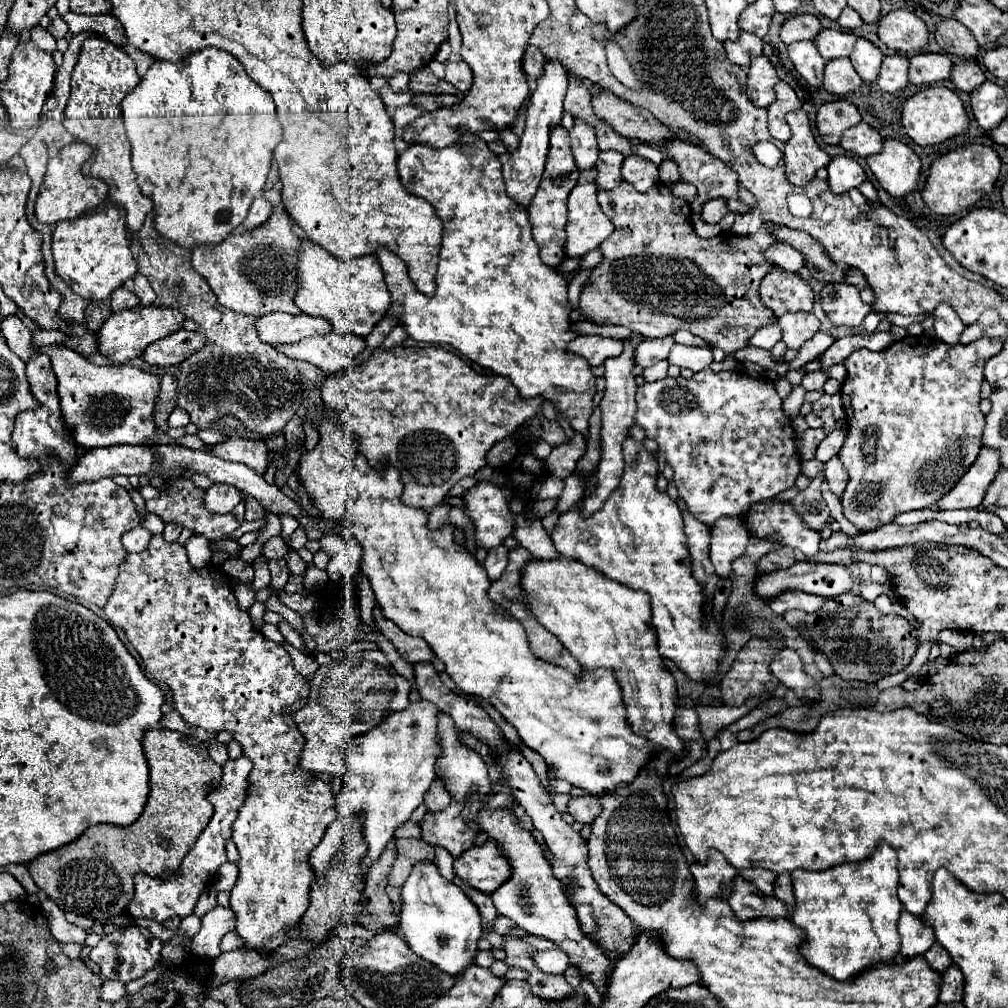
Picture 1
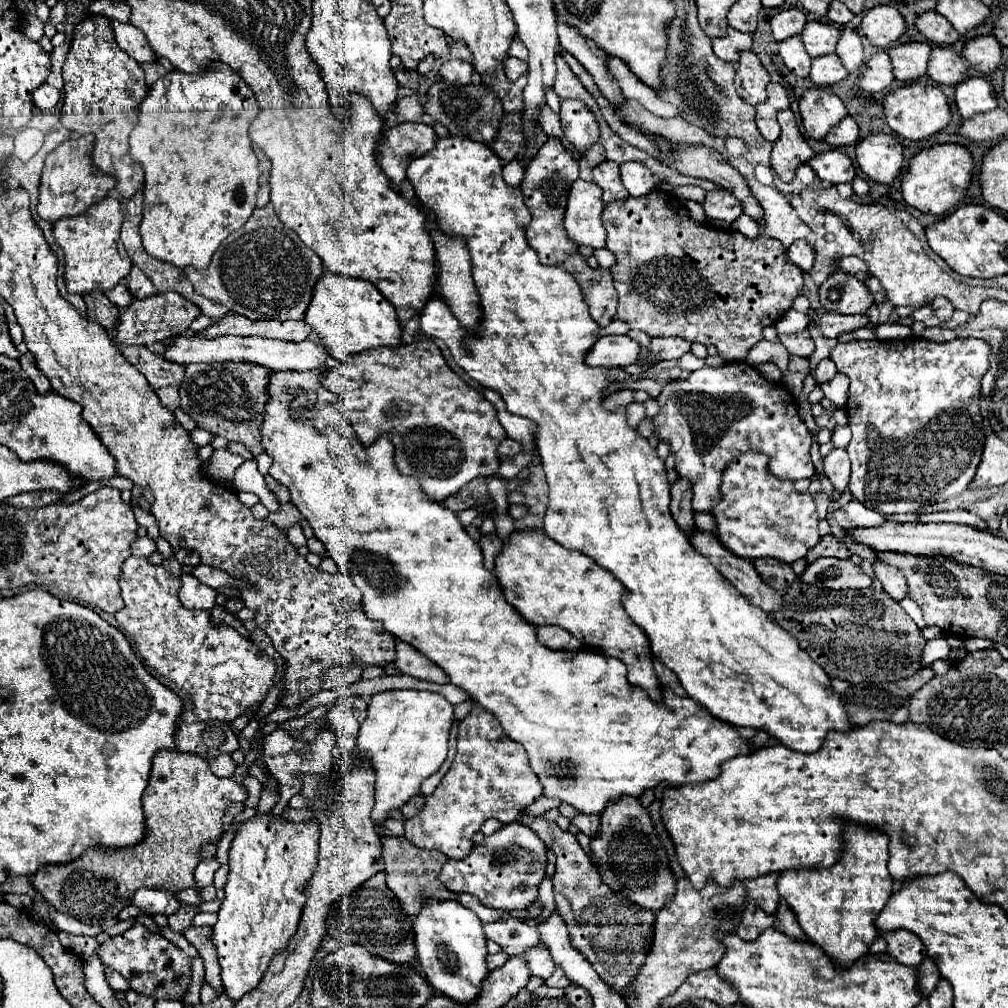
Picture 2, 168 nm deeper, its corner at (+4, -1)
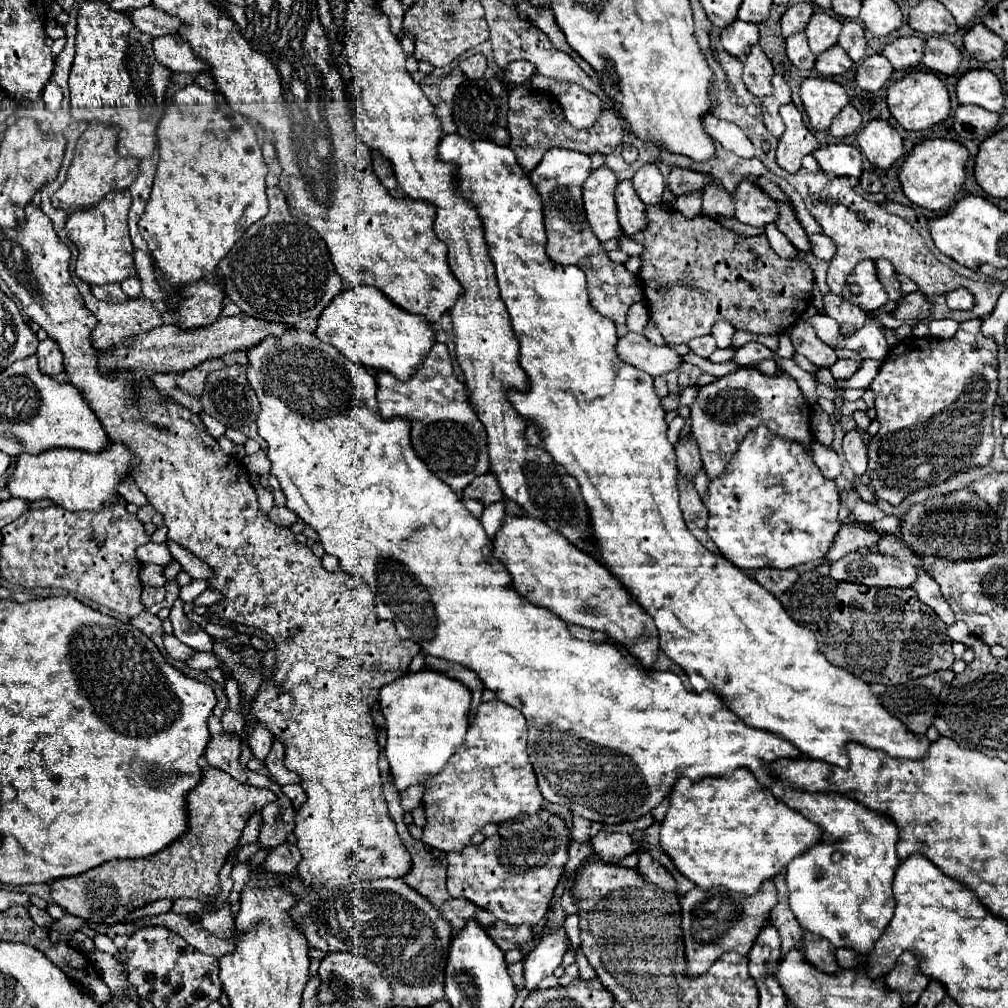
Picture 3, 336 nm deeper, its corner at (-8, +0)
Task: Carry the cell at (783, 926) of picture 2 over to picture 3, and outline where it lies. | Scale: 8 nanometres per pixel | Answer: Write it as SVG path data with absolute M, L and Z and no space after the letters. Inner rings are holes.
M804 930L802 946L804 946L804 954L806 954L808 962L812 962L818 970L828 972L828 974L838 970L838 964L836 964L836 958L834 958L836 948L826 938L820 938L818 934Z

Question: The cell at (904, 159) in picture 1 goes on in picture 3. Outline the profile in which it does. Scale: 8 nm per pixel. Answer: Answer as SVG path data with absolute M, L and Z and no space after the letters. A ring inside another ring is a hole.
M872 120L858 132L860 150L880 170L892 168L904 156L902 136L886 122Z

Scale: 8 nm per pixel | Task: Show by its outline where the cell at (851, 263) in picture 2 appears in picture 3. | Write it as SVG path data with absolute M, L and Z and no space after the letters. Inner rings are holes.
M876 260L874 264L876 264L876 270L878 270L878 278L880 278L884 290L888 292L890 300L898 302L902 298L902 292L900 292L900 286L898 286L900 282L896 278L896 272L894 272L892 264L888 260Z

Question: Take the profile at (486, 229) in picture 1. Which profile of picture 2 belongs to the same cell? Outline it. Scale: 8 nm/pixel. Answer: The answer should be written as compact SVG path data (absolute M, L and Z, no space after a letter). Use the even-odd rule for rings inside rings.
M444 137L444 139L438 139L437 147L434 149L434 153L426 153L418 159L414 159L408 167L408 181L412 183L414 187L414 193L416 197L422 201L422 205L426 209L430 209L440 227L444 229L446 235L460 235L466 239L468 243L468 251L472 255L472 275L474 275L474 283L476 283L476 289L480 293L480 299L482 299L482 311L484 311L484 317L480 321L480 331L478 335L468 335L458 319L452 315L452 311L448 311L448 305L444 305L440 299L430 299L420 315L420 327L424 331L426 337L438 337L442 339L448 349L452 351L452 357L454 361L474 379L478 381L482 387L486 389L492 389L496 393L502 395L504 403L506 403L506 409L508 413L512 415L518 415L518 417L526 417L530 421L536 423L536 431L534 431L534 445L538 449L538 455L542 459L542 469L546 473L546 481L550 485L550 503L548 503L548 511L546 511L546 517L544 517L544 531L556 541L560 543L562 547L566 549L576 549L588 557L594 559L594 563L598 563L600 567L604 567L606 571L610 571L626 589L626 595L622 597L622 603L624 603L624 609L626 613L630 615L630 619L648 635L650 639L650 647L652 647L652 655L662 661L668 669L672 669L676 673L676 677L680 679L684 691L696 699L698 703L702 703L714 717L730 723L730 725L736 725L736 727L752 727L752 729L760 729L760 731L766 731L768 735L772 735L774 739L778 739L778 743L782 743L784 747L792 749L792 751L800 751L800 753L816 753L822 743L824 743L824 737L828 731L848 731L852 729L852 723L848 719L848 713L844 709L844 703L840 699L840 695L832 689L830 685L830 677L824 673L824 669L814 663L810 659L810 655L800 649L798 645L798 639L782 629L768 613L764 613L760 607L754 607L750 603L748 597L744 597L736 587L732 587L732 583L728 583L710 563L704 555L700 555L692 545L690 541L686 539L686 535L682 533L682 529L676 525L676 521L672 519L670 515L670 509L668 509L668 503L670 503L670 483L668 483L668 477L666 477L666 467L664 467L664 461L656 455L656 449L652 449L648 445L648 439L644 439L636 429L632 429L628 423L626 423L626 407L618 407L616 411L608 411L602 407L602 401L604 401L604 391L610 389L610 387L616 387L616 391L620 391L624 383L632 381L632 375L626 373L624 369L616 369L616 367L588 367L584 363L584 357L586 353L592 349L592 345L600 339L598 331L598 323L590 317L588 313L588 305L584 303L584 297L582 297L582 291L576 283L576 279L564 269L564 267L548 267L548 265L542 265L538 261L538 255L536 251L528 245L526 241L526 227L530 223L530 211L528 207L524 205L524 199L522 199L522 193L520 189L516 191L514 195L514 187L510 187L508 183L504 183L502 179L502 161L500 157L484 143L476 143L472 139L464 139L464 137Z

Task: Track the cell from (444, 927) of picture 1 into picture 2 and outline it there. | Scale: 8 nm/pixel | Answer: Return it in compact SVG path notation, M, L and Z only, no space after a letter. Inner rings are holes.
M424 901L420 915L414 919L416 949L420 971L438 995L468 1005L480 995L482 981L490 975L486 967L486 937L478 915L458 901Z

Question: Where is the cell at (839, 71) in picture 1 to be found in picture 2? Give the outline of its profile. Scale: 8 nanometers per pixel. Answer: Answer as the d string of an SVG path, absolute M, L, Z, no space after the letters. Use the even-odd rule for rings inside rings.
M834 53L812 59L810 79L814 81L814 85L826 87L826 85L838 83L838 81L842 81L846 77L848 77L848 71L844 69L844 65L840 63L840 59Z

